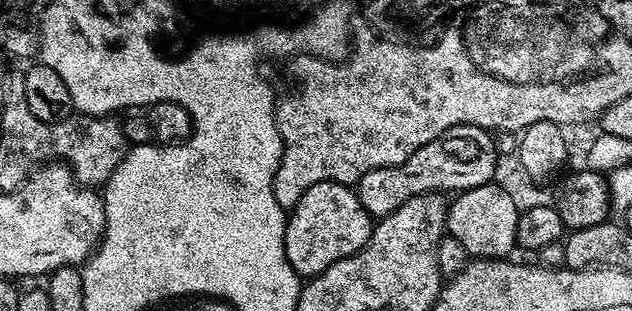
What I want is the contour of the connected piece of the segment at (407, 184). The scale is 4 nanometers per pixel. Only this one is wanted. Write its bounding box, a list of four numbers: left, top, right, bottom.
[358,126,498,220]

